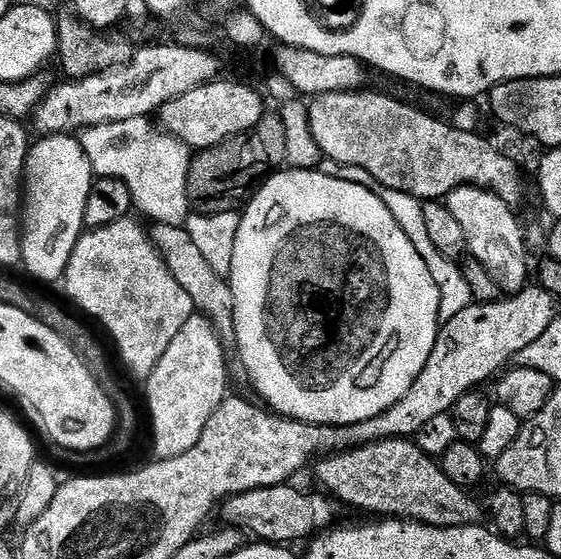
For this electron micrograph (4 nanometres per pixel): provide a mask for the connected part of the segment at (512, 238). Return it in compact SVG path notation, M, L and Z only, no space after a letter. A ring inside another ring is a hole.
M459 186L448 194L445 205L453 212L454 219L461 224L466 242L466 253L485 264L485 272L497 280L500 291L510 296L519 294L529 285L527 278L527 235L524 223L515 219L516 211L501 196L491 190L482 190L476 186Z

